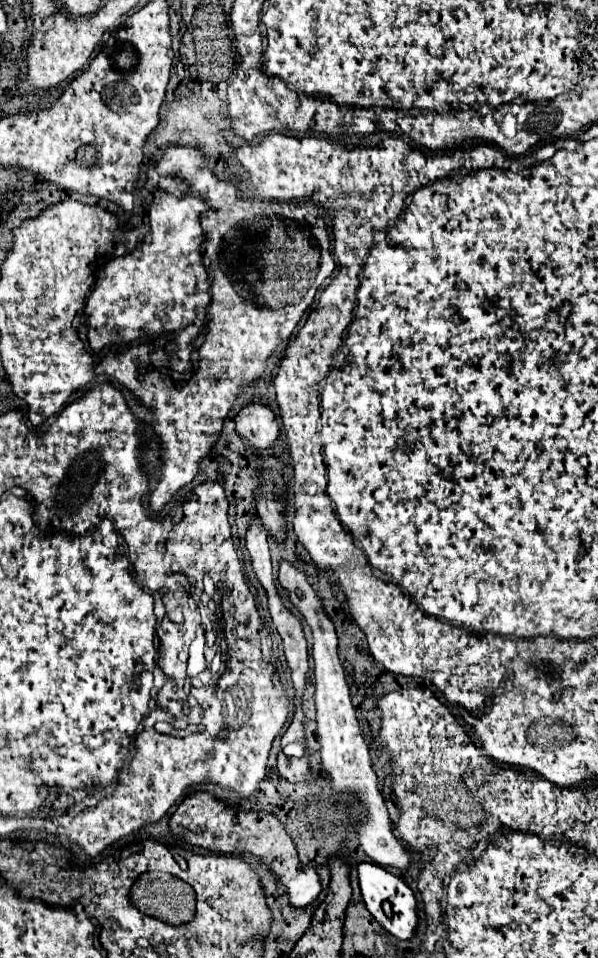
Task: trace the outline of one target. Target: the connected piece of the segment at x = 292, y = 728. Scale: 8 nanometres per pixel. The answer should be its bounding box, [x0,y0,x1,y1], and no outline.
[281,708,305,748]

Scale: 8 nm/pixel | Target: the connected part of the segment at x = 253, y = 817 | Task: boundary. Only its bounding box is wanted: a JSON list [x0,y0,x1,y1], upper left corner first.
[169,792,321,910]

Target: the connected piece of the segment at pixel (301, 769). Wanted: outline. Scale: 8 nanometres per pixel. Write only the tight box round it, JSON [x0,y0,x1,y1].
[277,750,313,782]

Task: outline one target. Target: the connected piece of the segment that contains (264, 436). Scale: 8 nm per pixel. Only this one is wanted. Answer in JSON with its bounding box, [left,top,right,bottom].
[235,404,277,450]

